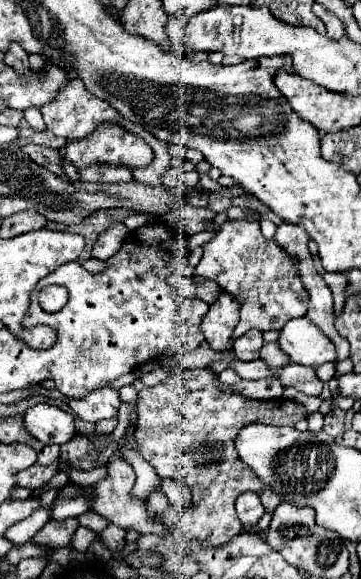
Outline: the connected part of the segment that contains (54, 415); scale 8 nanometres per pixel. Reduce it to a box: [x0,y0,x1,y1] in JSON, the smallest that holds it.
[24,404,76,444]

